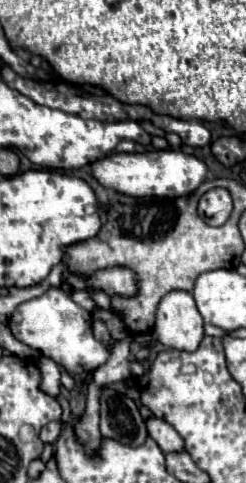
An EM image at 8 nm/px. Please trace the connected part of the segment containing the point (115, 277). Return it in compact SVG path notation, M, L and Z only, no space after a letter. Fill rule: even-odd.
M125 266L97 270L91 276L87 276L85 284L87 284L87 290L103 290L111 298L113 296L131 298L131 296L137 296L137 292L139 292L135 272Z

